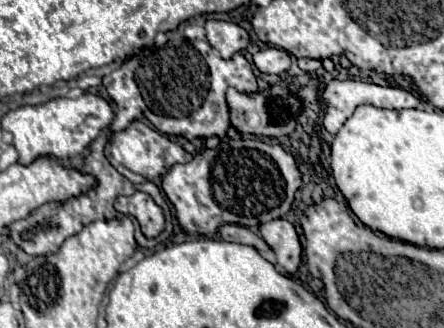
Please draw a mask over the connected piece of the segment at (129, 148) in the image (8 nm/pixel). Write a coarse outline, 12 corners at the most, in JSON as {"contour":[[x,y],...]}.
{"contour":[[141,120],[113,132],[107,160],[133,184],[193,156]]}

